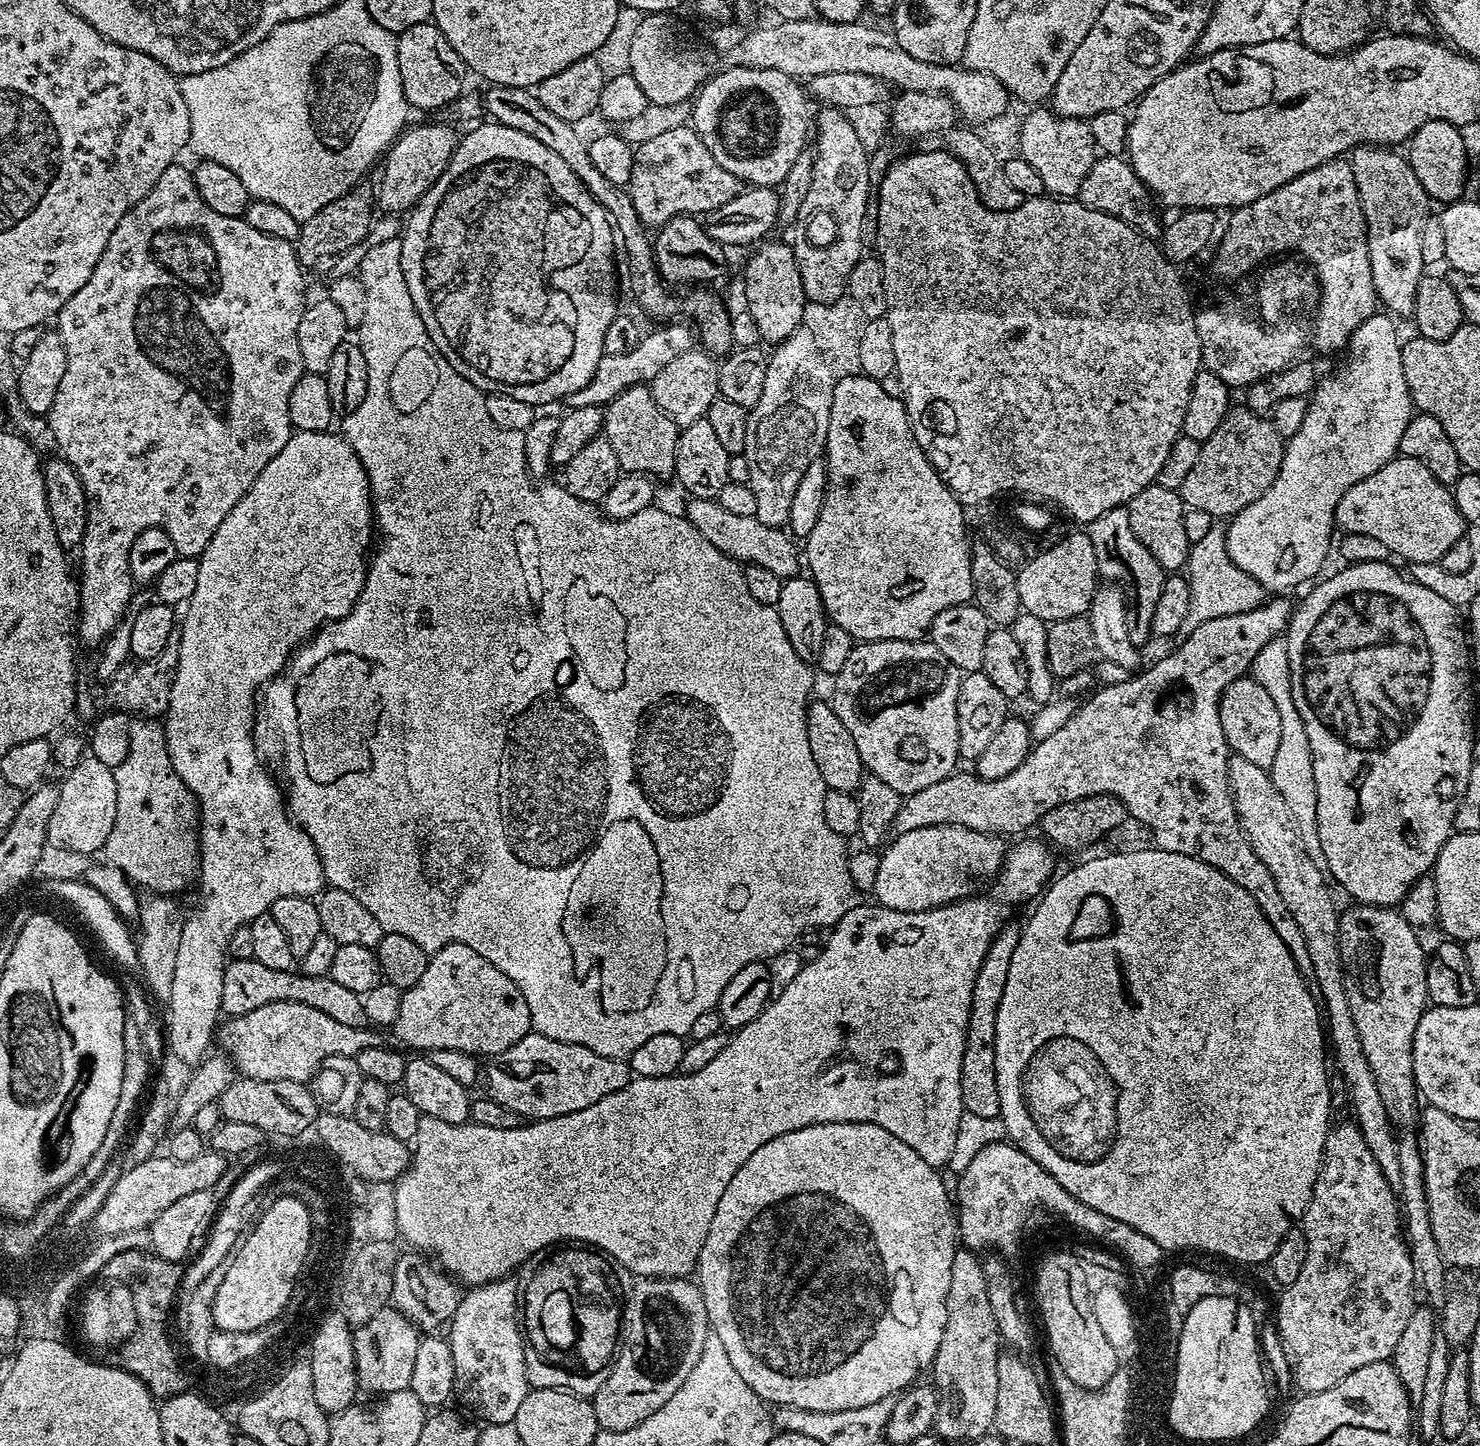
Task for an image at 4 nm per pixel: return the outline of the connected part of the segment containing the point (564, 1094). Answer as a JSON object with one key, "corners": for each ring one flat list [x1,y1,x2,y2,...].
{"corners":[[534,1031,518,1038,514,1046,502,1050,502,1054,491,1057,485,1064,488,1065,482,1068,482,1084,484,1080,488,1087,487,1099,514,1110,528,1122,586,1110,586,1106,594,1106,606,1094,625,1088,634,1076,627,1059,606,1058,594,1054,594,1050,586,1050,586,1046,558,1042]]}

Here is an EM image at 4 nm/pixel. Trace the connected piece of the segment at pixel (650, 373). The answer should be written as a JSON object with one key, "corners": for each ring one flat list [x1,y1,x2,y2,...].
{"corners":[[676,322,667,323,670,325,662,326,650,334,645,333,639,343,629,351,616,355,604,354,599,359,590,382,582,390,575,391,574,394,568,396,566,398,567,405,571,408,592,405,606,406,612,398,624,392,625,389,651,383,659,370,662,370,663,366,672,362,678,355,693,351,696,344,696,334,693,327,691,330,686,324,672,323]]}

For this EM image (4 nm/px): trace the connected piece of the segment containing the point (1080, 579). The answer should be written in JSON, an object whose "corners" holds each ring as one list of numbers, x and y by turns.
{"corners":[[1076,530,1065,540,1049,546,1045,552,1037,551,1032,559,1025,560,1016,572,1020,607,1046,622,1083,616,1091,606,1091,599,1098,587,1098,562,1094,558,1094,546,1087,531]]}

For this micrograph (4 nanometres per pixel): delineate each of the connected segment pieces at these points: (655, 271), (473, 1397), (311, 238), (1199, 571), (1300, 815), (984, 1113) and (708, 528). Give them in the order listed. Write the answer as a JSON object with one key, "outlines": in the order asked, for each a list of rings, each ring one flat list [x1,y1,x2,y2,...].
{"outlines":[[[501,84,491,85,487,90,489,92,486,94,483,93,482,96,485,113,495,123,502,126,510,126,510,130,522,130,522,134,530,134,530,138,538,138,538,142,542,142,542,146,546,146,546,150,554,150,554,154,558,154,558,158,562,158,562,162,566,162,566,166,570,166,570,170,574,170,574,174,580,179,585,190,608,213,608,219,612,221,612,227,615,235,618,237,619,243,620,240,624,243,624,256,628,259,628,282,632,286,632,292,636,295,637,302,640,303,641,310,648,316,675,317,672,315,676,312,676,300,668,293,670,291,669,285,660,279,660,269,656,267,654,240,650,235,649,229,638,218,638,210,634,210,634,202,630,198,627,187,610,182,610,178,605,178,599,172,598,166,594,166,594,162,590,162,589,141,587,139,584,140,583,134,576,129,579,127,573,121,558,118,558,114,553,114,551,110,546,110,546,106,542,106,542,102,538,102,535,91,526,88,511,88,510,86,502,86]],[[508,1276,475,1285,461,1297,448,1324,450,1334,446,1339,454,1358,453,1395,477,1421,487,1425,515,1423,518,1409,530,1390,518,1319,518,1293,517,1281]],[[364,182,355,185,351,192,334,198,329,204,322,206,322,210,314,214,314,218,301,223,300,233,294,242,301,268,311,270,315,264,320,264,323,260,331,261,366,238,374,219,374,212,372,212,374,192,373,189,371,192,366,185,367,183]],[[1214,526,1198,542,1194,542,1188,549,1186,576,1190,586,1190,614,1186,614,1184,628,1191,630,1202,622,1247,612,1250,607,1248,592,1261,591,1258,581,1250,578,1250,574,1243,572,1230,558,1226,550,1225,529]],[[1284,638,1272,640,1252,662,1251,679,1257,680,1274,698,1274,706,1278,706,1278,718,1282,718,1282,738,1278,741,1278,750,1274,753,1274,762,1270,775,1274,786,1278,786,1278,794,1290,806,1290,814,1294,814,1294,822,1298,822,1298,830,1302,834,1302,846,1315,853,1320,846,1318,838,1318,790,1314,786,1314,762,1310,754,1310,742,1306,738,1306,726,1302,726,1302,718,1298,718,1298,708,1294,706,1292,687,1290,686,1290,658,1288,657,1288,641]],[[1005,923,1004,927,1000,929,1000,933,990,942,990,950,986,950,986,958,982,958,978,978,974,978,974,998,970,998,970,1022,966,1030,966,1046,962,1054,962,1102,964,1103,964,1111,991,1120,997,1119,1000,1115,998,1078,994,1070,994,1034,998,1034,998,1002,1002,1002,1002,990,1006,990,1010,958,1014,958,1014,946,1018,946,1021,930,1019,923,1012,923]],[[695,498,687,501,688,512,686,518,710,542,710,546,718,546,722,554,739,562,741,565,762,566,762,570,770,570,770,574,787,578,795,576,801,571,802,556,796,553,797,541,784,528,766,526,757,516,745,518,742,514,733,514,714,500,697,500]]]}

